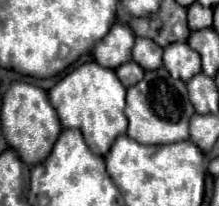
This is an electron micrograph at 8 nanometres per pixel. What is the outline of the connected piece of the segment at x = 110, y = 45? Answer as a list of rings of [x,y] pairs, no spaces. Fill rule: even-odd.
[[[114,23],[108,35],[96,43],[94,47],[94,59],[108,69],[116,69],[122,63],[132,59],[132,45],[134,45],[134,33],[126,23]]]

